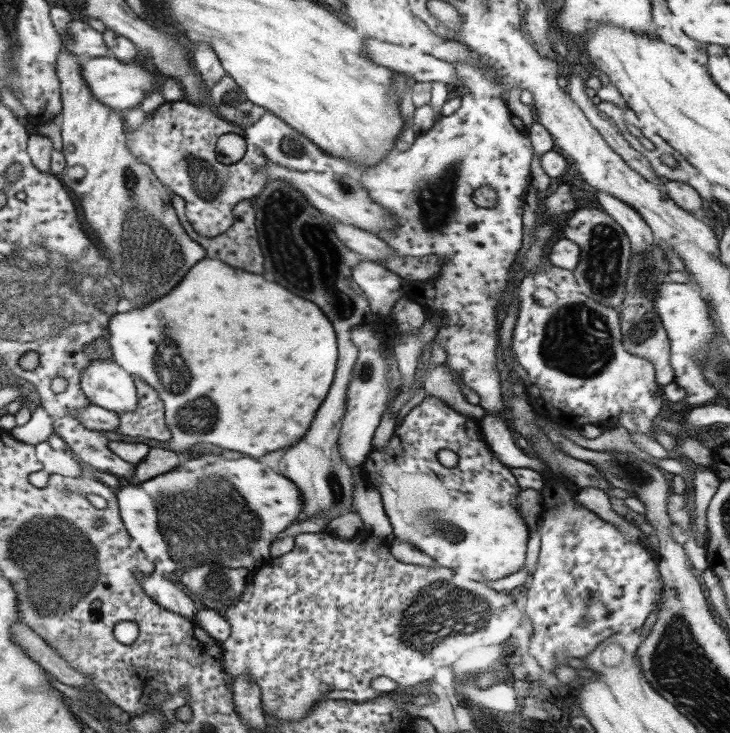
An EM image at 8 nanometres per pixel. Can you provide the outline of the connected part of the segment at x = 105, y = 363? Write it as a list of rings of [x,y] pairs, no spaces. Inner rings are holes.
[[[113,359],[92,360],[81,372],[80,386],[92,404],[116,414],[136,408],[137,390],[133,376]]]

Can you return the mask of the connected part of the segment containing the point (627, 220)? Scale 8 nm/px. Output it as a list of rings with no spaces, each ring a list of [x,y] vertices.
[[[596,191],[601,209],[609,214],[620,226],[629,238],[631,252],[633,254],[644,254],[648,252],[656,243],[652,235],[651,228],[642,219],[639,212],[636,212],[630,204],[622,202],[615,196],[610,196],[605,192]]]

